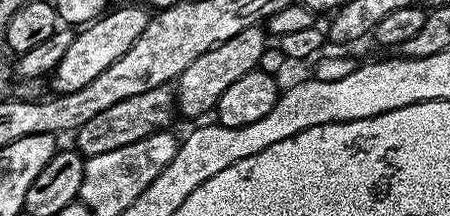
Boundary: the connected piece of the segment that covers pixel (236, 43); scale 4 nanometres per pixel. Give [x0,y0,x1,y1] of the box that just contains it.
[174,25,270,118]

